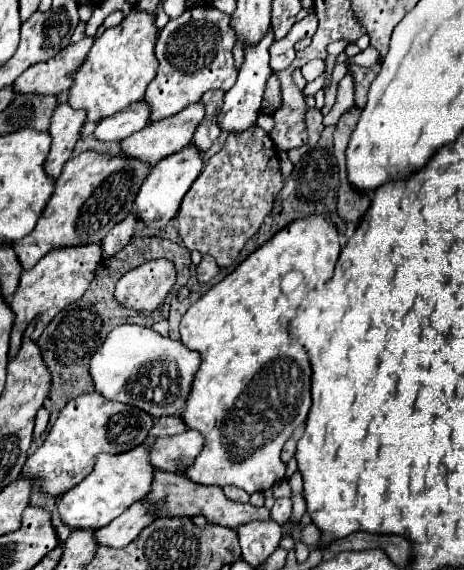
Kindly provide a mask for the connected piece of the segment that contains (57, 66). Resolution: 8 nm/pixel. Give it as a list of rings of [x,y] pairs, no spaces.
[[[84,37],[80,43],[70,43],[64,51],[56,53],[52,59],[28,67],[16,81],[16,93],[40,93],[58,95],[70,89],[72,73],[86,61],[88,51],[94,45],[94,37]]]

